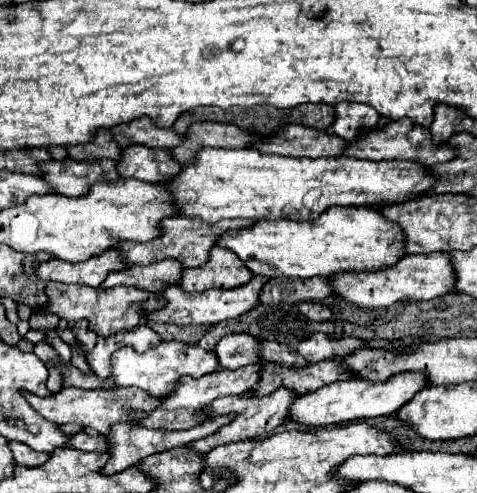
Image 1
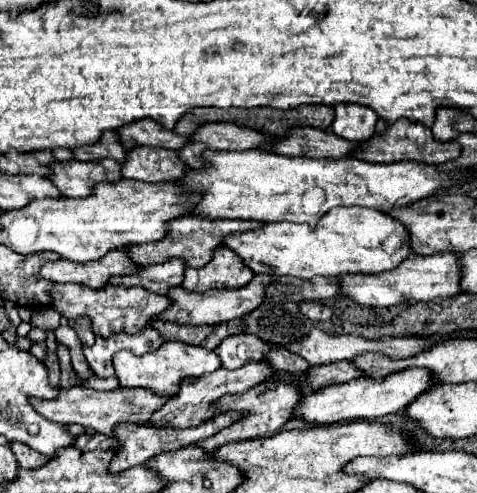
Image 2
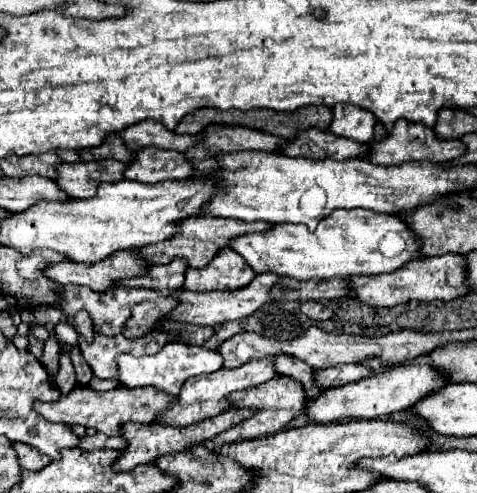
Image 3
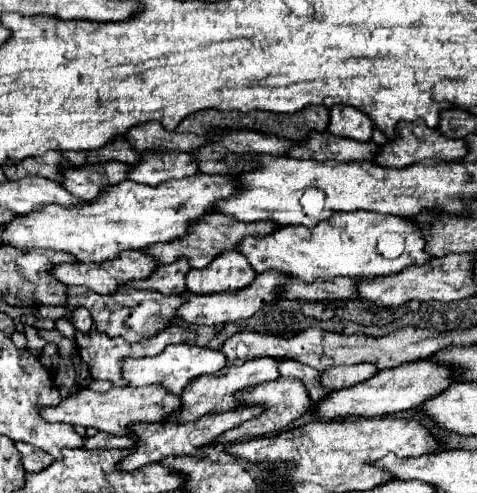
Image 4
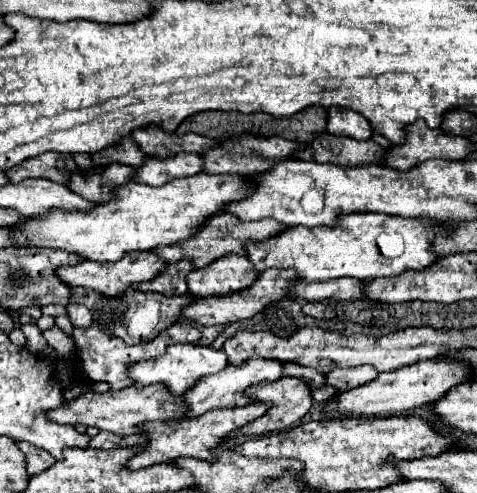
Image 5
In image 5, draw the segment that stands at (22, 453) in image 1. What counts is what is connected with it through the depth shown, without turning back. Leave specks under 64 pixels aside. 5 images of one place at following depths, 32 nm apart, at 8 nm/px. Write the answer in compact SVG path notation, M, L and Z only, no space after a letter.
M18 442L18 448L26 454L26 464L28 464L30 476L36 476L36 474L48 470L56 462L56 458L50 456L46 450L40 450L28 442Z

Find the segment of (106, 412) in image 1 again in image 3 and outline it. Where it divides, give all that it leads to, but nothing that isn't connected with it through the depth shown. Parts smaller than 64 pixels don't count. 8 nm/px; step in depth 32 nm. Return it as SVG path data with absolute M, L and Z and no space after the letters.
M118 386L108 392L96 392L90 388L74 388L68 396L60 396L56 404L42 404L36 402L36 412L46 418L48 422L64 422L64 424L80 424L84 428L94 428L98 432L104 432L106 436L120 436L122 426L126 422L154 422L160 412L164 412L168 406L176 402L176 396L160 392L158 388L144 386L144 388L126 388Z

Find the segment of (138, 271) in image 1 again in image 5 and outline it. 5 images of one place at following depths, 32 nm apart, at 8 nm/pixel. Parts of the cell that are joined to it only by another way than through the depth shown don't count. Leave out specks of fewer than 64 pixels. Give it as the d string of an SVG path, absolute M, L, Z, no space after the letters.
M180 260L176 264L168 264L156 280L150 280L148 284L138 284L136 290L144 292L158 292L162 296L174 296L174 294L186 294L186 276L194 270L192 260Z

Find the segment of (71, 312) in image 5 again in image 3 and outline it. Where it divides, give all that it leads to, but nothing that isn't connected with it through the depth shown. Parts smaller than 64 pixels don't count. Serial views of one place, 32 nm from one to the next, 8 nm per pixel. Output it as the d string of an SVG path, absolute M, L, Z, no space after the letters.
M80 310L76 316L74 316L74 328L76 328L76 332L78 334L82 334L86 340L92 340L92 320L90 320L90 316L88 316L88 312L86 310Z

